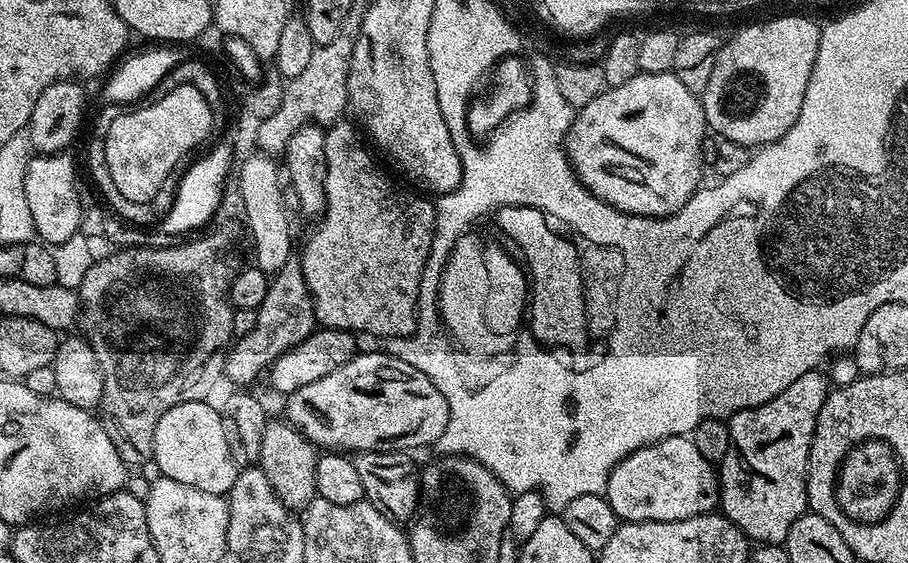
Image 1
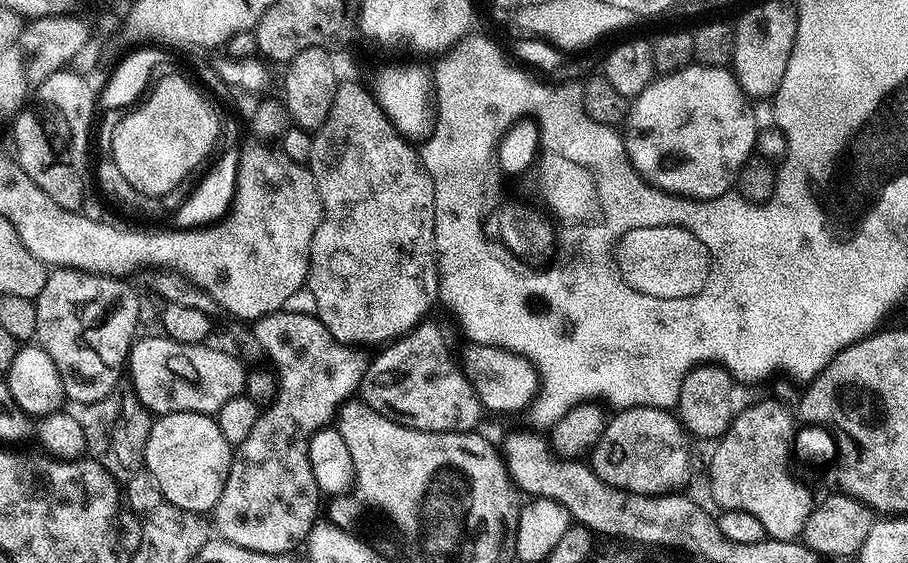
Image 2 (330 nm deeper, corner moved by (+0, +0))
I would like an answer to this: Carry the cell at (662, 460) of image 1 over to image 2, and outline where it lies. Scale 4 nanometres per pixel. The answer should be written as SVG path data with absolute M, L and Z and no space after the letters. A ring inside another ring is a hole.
M626 408L617 411L615 415L609 419L608 424L604 427L602 438L598 438L598 442L592 448L590 453L590 467L593 472L598 474L598 478L602 482L606 482L615 488L621 488L622 490L633 492L634 494L646 494L647 496L659 496L661 494L671 493L673 490L683 489L680 487L688 480L688 448L684 445L686 436L682 431L682 425L679 419L677 419L677 417L667 408Z

